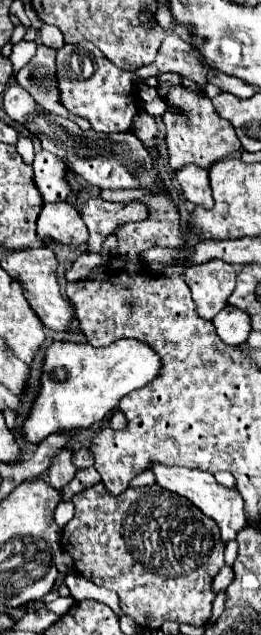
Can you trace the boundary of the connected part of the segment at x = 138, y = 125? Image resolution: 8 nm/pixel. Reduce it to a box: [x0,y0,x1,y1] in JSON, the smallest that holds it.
[132,111,158,149]

